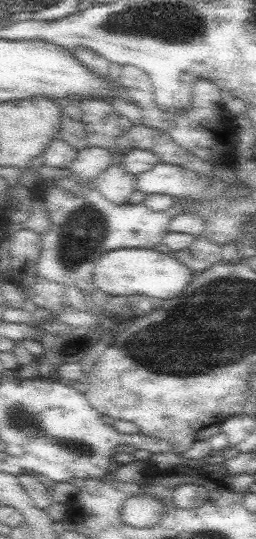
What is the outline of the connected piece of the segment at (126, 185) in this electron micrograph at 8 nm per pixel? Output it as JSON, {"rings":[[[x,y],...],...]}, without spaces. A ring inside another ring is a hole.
{"rings":[[[121,164],[111,165],[93,184],[109,201],[115,205],[123,205],[135,190],[137,176],[125,171]]]}

